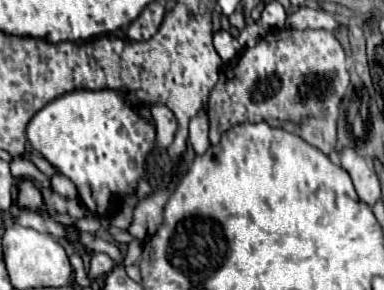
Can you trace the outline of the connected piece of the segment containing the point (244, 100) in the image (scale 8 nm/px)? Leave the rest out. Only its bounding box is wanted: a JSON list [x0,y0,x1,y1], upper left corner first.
[209,27,347,155]

